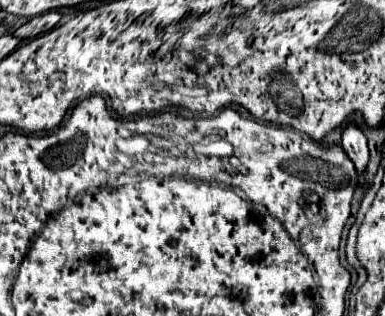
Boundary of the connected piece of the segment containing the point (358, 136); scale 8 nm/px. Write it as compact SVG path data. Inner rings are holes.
M348 124L348 128L344 130L342 148L346 150L346 154L354 162L356 170L364 172L366 164L368 164L368 144L366 144L364 132L356 124Z

